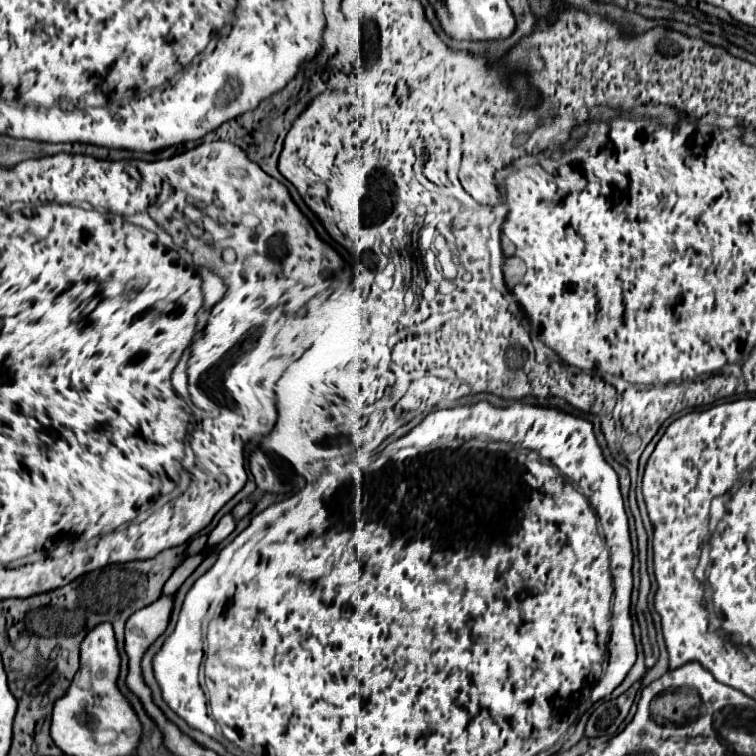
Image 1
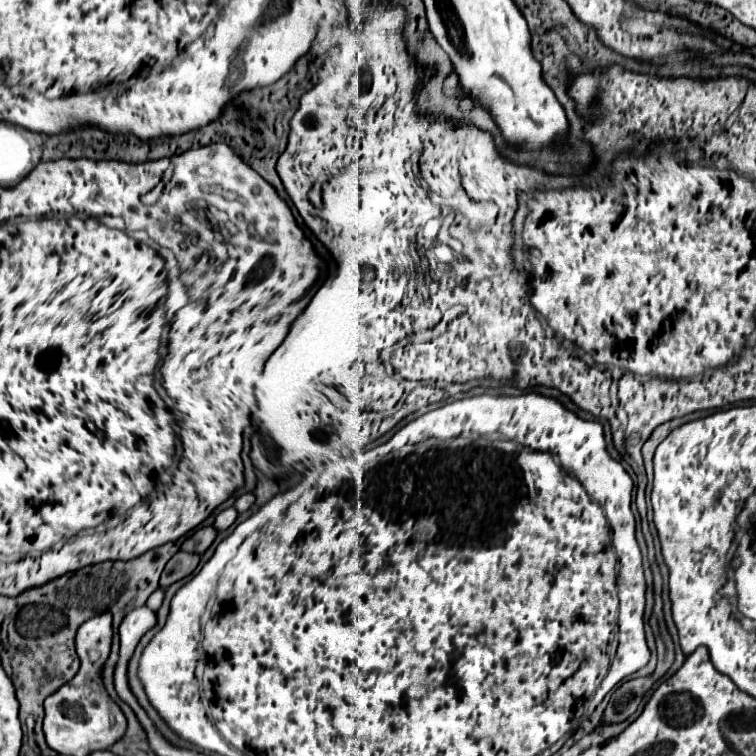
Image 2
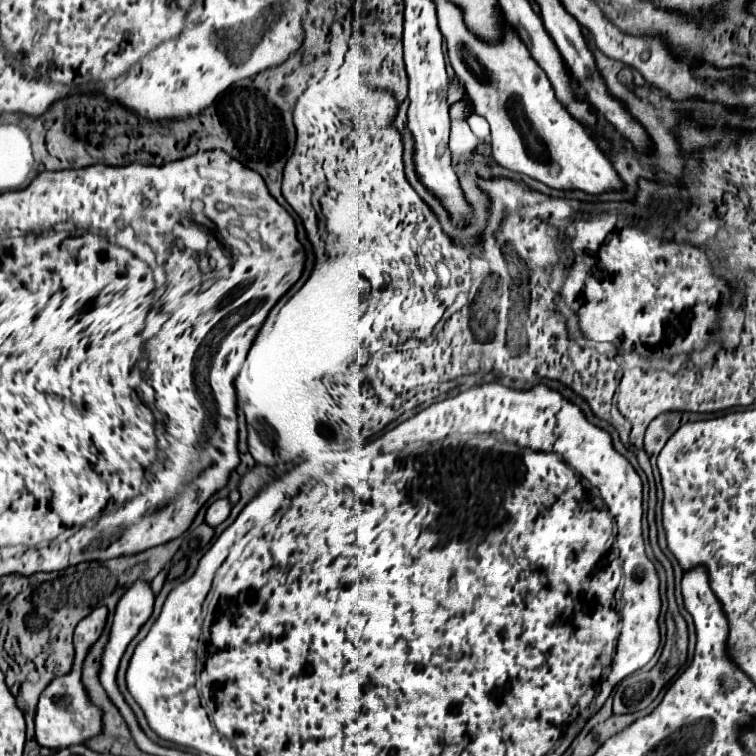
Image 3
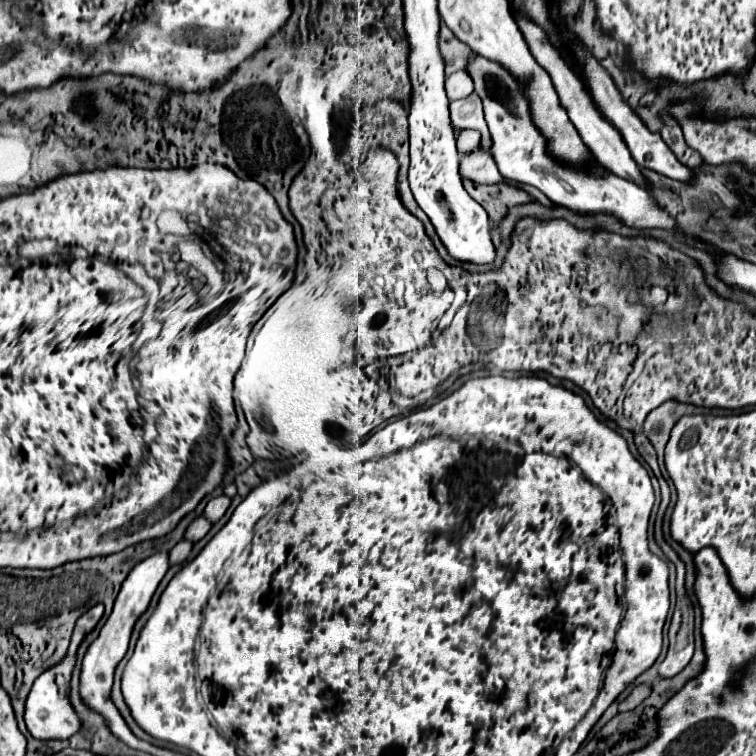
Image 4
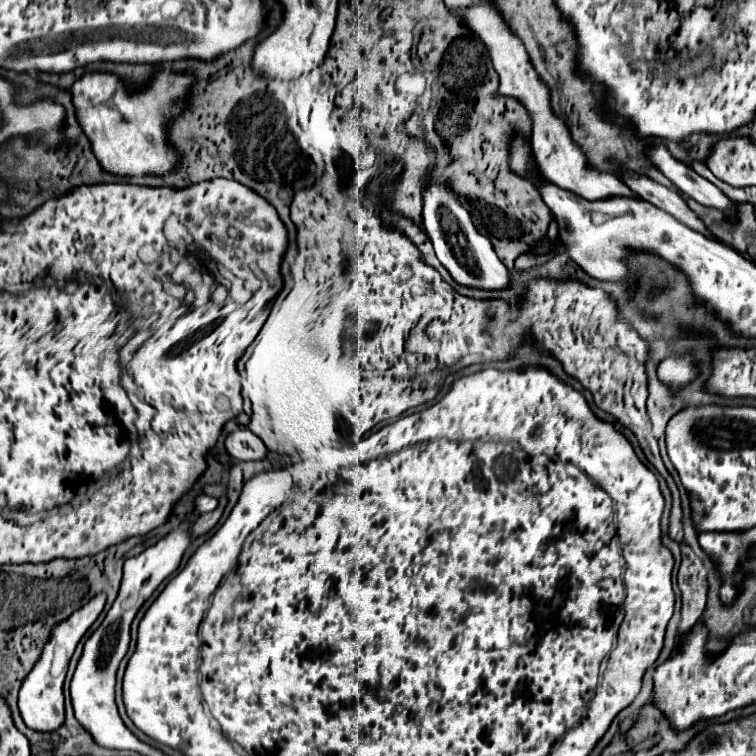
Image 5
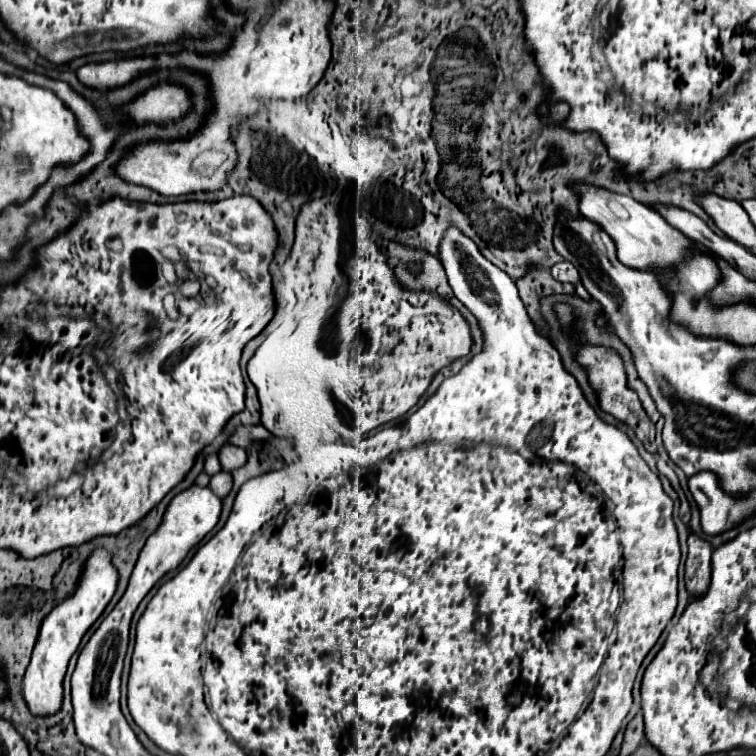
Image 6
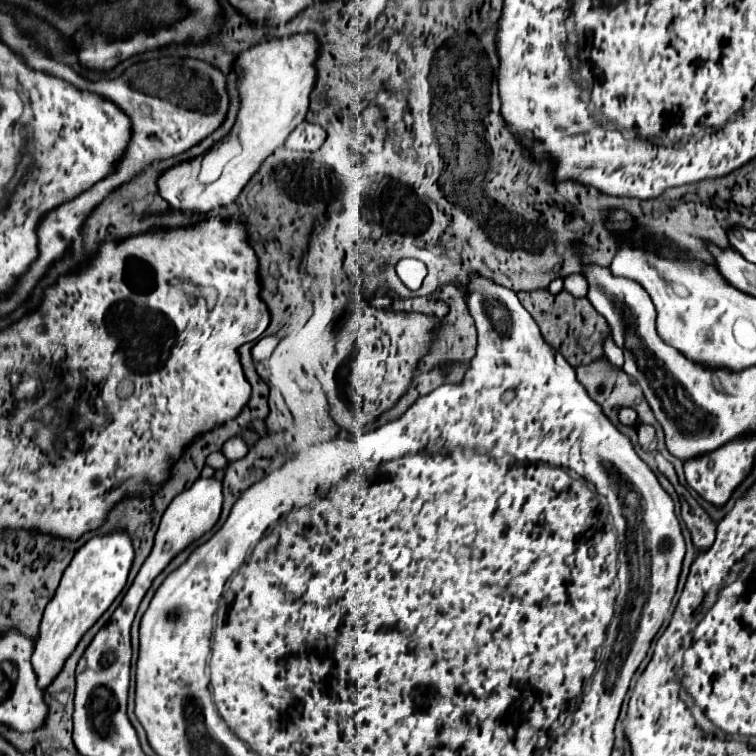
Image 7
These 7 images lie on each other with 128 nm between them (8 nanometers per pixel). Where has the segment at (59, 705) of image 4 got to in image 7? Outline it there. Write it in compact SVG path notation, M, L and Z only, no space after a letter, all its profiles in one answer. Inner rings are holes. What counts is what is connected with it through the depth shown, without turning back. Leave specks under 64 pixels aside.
M112 530L104 536L90 538L72 558L60 586L44 610L32 666L38 674L38 684L46 688L62 670L66 658L74 652L84 632L110 608L128 580L134 560L134 546L128 530Z

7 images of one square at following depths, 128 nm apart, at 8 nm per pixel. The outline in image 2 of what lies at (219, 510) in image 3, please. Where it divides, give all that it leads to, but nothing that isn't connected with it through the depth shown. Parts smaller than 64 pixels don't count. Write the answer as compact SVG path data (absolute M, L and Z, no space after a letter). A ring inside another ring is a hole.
M234 508L222 510L222 512L214 518L214 528L216 528L216 530L226 530L226 528L230 528L230 526L234 524L236 516L238 516L238 512L236 512Z

